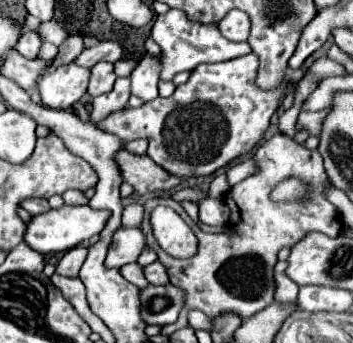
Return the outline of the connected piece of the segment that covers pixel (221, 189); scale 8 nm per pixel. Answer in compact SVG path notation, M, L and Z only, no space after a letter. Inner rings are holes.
M226 173L216 176L210 184L209 196L213 196L213 198L223 198L231 187L227 182Z

